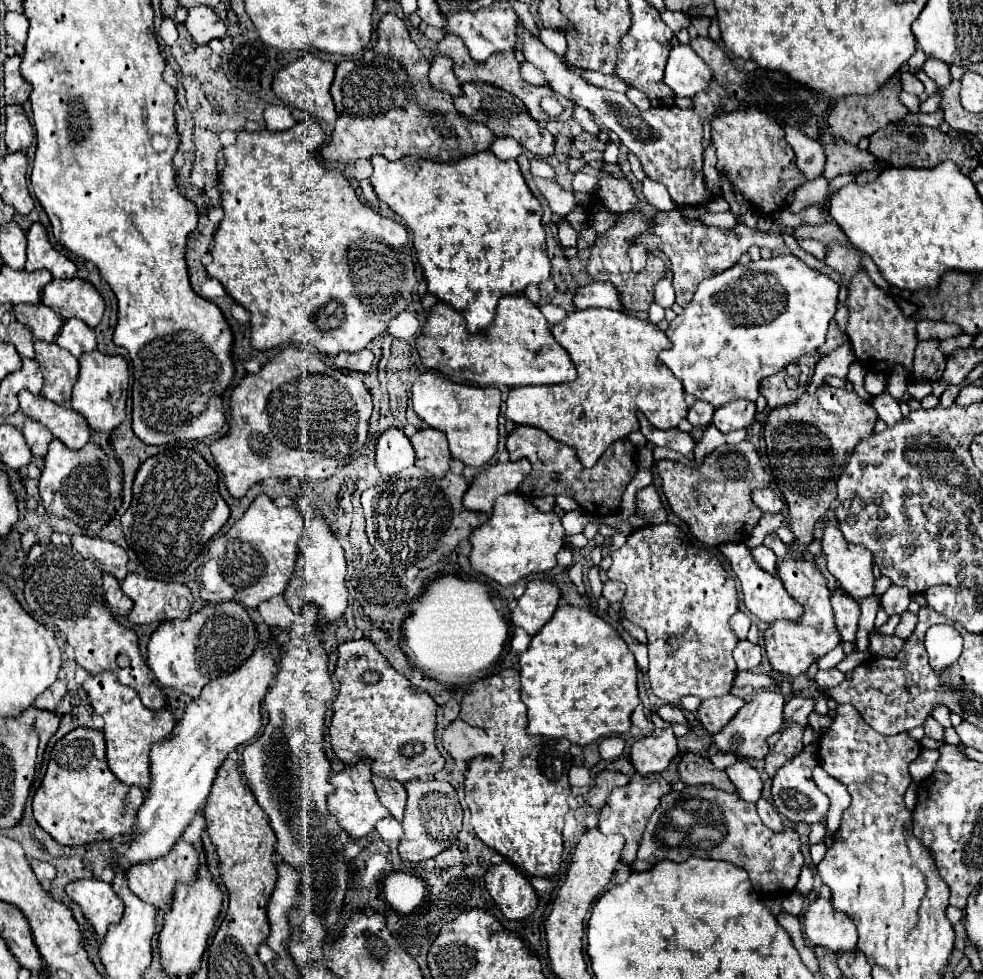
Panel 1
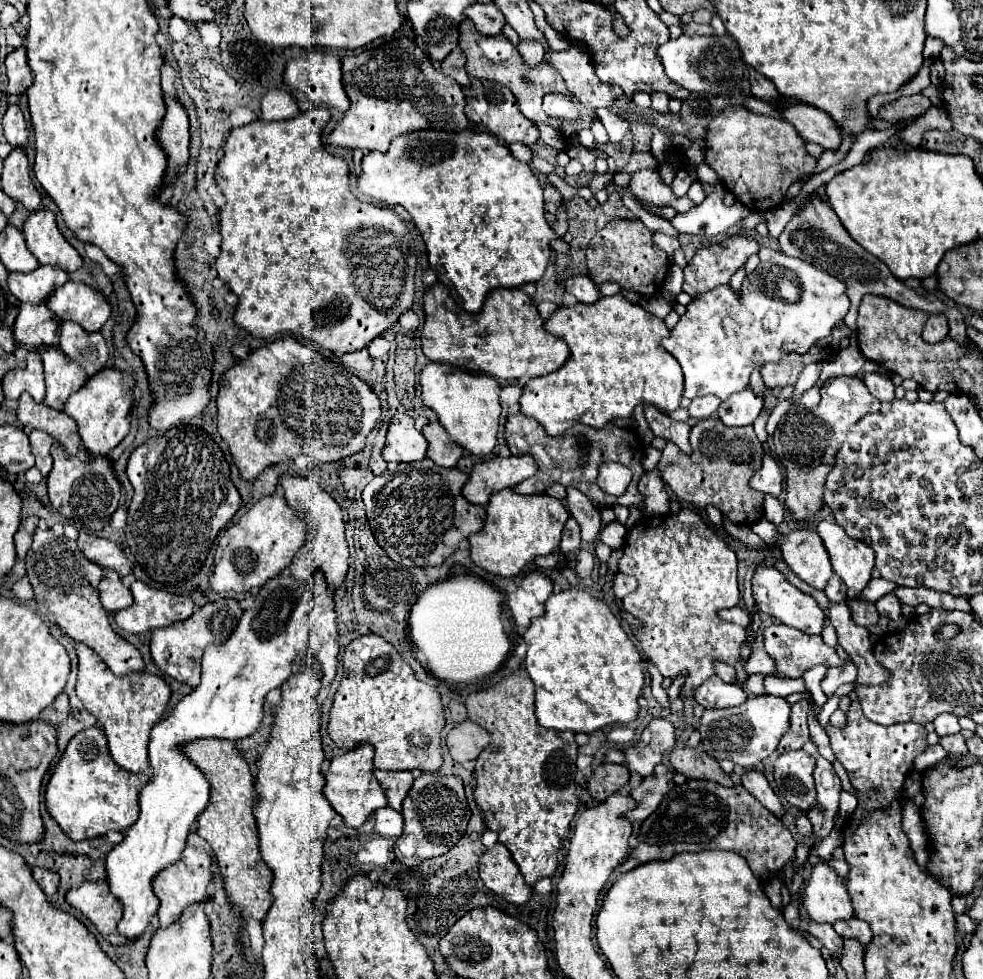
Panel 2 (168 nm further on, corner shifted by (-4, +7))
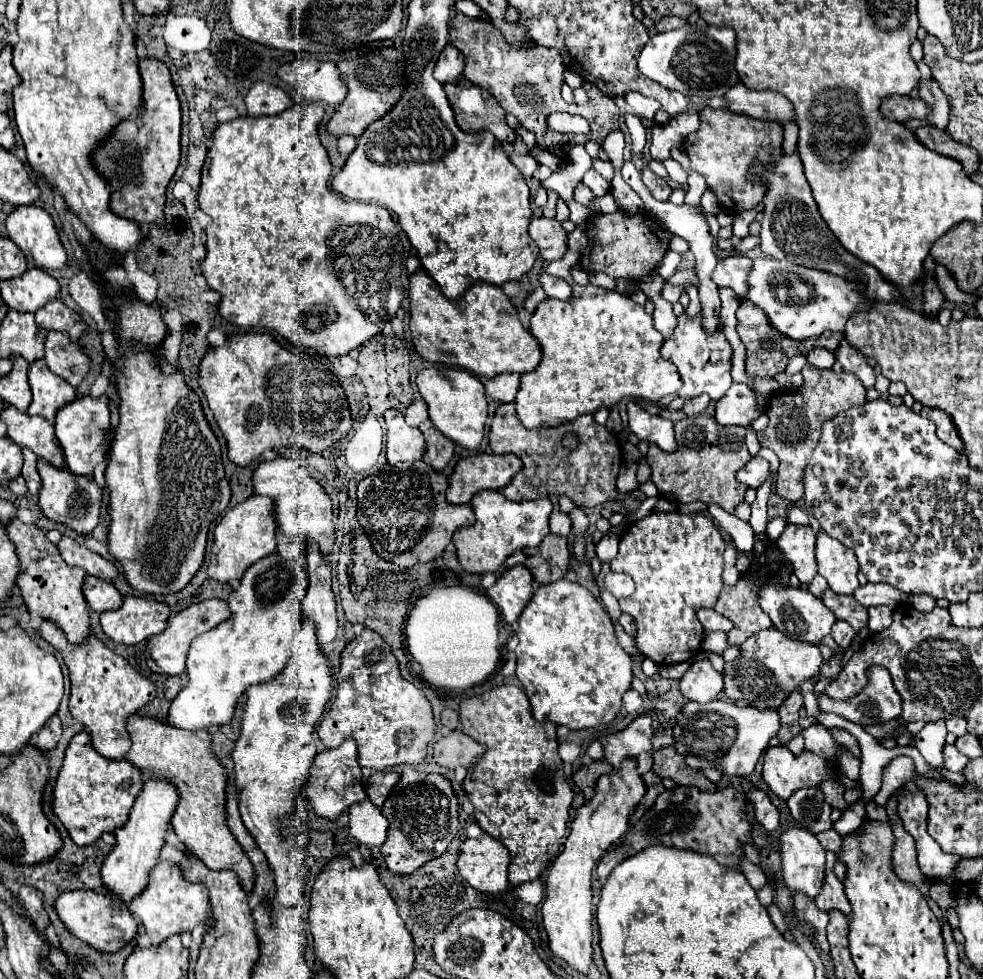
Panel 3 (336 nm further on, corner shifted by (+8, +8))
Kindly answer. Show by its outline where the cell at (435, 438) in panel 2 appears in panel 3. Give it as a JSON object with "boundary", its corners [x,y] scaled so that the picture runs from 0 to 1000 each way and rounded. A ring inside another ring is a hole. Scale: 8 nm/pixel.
{"boundary":[[[436,428],[430,430],[426,434],[426,438],[428,438],[428,442],[432,446],[432,453],[434,453],[434,459],[430,463],[430,471],[436,477],[449,481],[457,473],[457,469],[459,469],[461,459],[463,459],[463,453],[457,450],[453,444],[445,442],[445,438],[440,436],[440,432]]]}

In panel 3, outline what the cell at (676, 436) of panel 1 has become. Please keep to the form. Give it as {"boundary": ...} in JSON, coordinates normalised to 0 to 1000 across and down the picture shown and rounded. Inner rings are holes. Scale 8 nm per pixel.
{"boundary":[[[638,412],[638,424],[640,424],[640,436],[642,440],[658,453],[670,455],[674,461],[685,463],[689,459],[687,453],[687,440],[685,432],[681,428],[674,428],[670,424],[662,424],[656,418],[652,418],[648,412]]]}

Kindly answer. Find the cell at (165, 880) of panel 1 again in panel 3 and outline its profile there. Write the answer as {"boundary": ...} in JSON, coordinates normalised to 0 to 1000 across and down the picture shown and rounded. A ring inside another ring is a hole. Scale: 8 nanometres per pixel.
{"boundary":[[[162,882],[154,892],[150,910],[143,912],[143,916],[135,918],[131,928],[145,943],[148,953],[156,965],[162,965],[178,953],[192,953],[198,949],[198,945],[211,947],[215,943],[211,906],[207,902],[190,900],[180,882]]]}

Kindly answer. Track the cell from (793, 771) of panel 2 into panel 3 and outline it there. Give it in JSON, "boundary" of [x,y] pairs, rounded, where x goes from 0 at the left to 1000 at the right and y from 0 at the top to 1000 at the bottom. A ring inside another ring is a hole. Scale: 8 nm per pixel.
{"boundary":[[[795,761],[792,763],[782,763],[778,767],[778,773],[776,773],[776,796],[782,802],[782,806],[795,816],[803,816],[805,810],[815,806],[815,804],[829,804],[829,802],[833,802],[833,800],[843,796],[854,798],[861,806],[874,802],[874,799],[867,798],[859,792],[852,792],[845,788],[841,777],[835,777],[835,773],[831,773],[831,771],[823,769],[823,767],[817,767],[815,771],[807,771],[801,763],[795,763]]]}

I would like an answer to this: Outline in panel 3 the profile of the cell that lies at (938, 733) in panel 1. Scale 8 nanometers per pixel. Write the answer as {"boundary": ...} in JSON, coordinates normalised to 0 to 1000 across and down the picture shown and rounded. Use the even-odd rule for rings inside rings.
{"boundary":[[[961,761],[959,763],[959,783],[965,785],[965,788],[972,788],[972,790],[978,790],[978,785],[984,781],[984,773],[980,769],[976,769],[976,765],[972,761]]]}

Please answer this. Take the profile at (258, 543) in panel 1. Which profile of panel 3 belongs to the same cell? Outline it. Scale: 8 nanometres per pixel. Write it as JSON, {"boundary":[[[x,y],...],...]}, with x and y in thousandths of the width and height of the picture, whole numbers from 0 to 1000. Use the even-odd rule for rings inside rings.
{"boundary":[[[255,506],[253,510],[239,516],[225,534],[219,538],[219,553],[215,559],[215,571],[211,585],[215,591],[223,596],[233,596],[235,591],[245,591],[247,585],[261,575],[263,571],[282,563],[280,553],[280,528],[278,528],[278,512],[274,508]]]}

